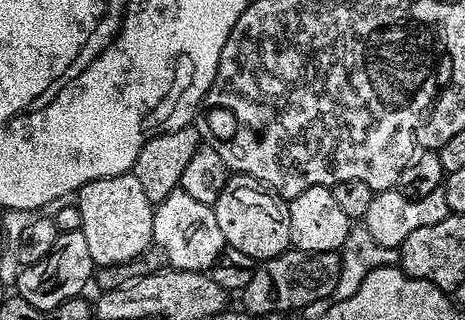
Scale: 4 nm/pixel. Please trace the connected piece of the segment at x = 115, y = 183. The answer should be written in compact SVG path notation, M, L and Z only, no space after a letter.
M133 172L96 179L82 186L76 194L76 204L80 211L81 231L95 266L136 259L136 255L153 242L156 205L144 195L144 187L140 187L140 179L136 179Z

